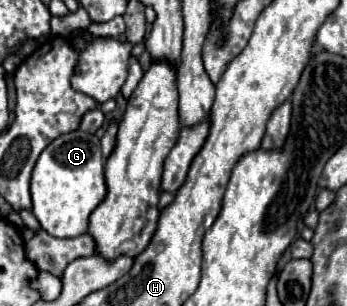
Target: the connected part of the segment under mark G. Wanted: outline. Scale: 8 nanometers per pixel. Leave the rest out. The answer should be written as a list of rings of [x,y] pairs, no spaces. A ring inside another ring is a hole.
[[[83,130],[61,134],[41,152],[31,176],[31,210],[47,234],[57,238],[85,234],[89,214],[105,200],[105,196],[107,184],[103,176],[103,156],[95,134]]]

